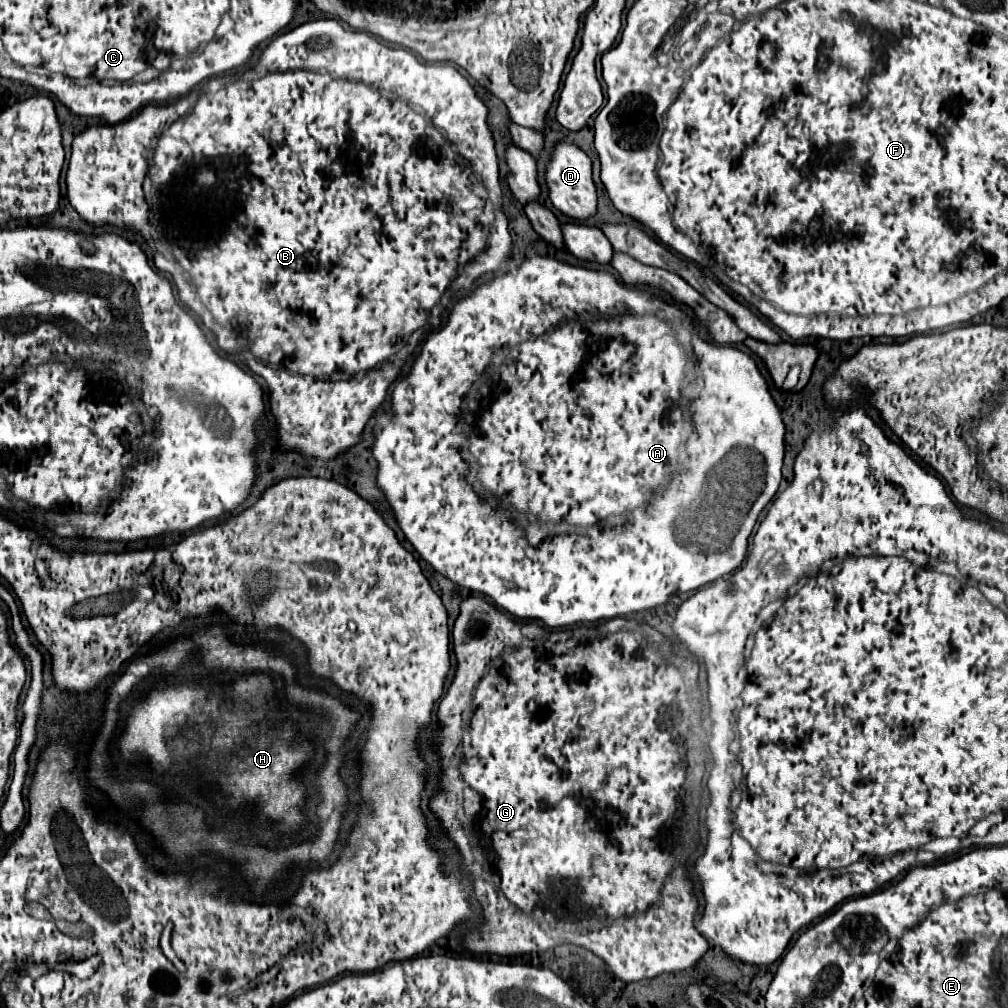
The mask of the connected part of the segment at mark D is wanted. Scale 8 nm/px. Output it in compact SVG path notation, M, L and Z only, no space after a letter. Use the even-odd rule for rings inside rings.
M558 141L554 145L550 163L544 173L544 181L550 193L550 201L564 215L574 219L588 219L596 213L596 187L592 181L592 161L578 145L570 141Z

